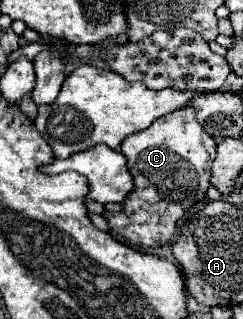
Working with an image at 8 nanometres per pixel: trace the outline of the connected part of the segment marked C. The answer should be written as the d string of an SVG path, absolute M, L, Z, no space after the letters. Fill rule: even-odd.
M187 106L123 140L121 154L127 158L127 170L135 180L135 188L121 202L121 212L103 212L113 234L141 248L159 248L173 242L177 222L185 216L185 210L205 200L211 186L213 158L205 148L207 136L210 135L195 118L195 108Z

